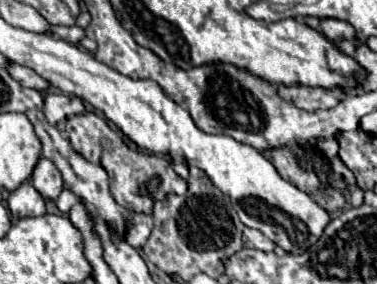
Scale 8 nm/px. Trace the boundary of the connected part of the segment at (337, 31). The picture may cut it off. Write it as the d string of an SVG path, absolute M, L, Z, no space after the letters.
M335 18L321 20L321 32L331 40L331 42L341 42L341 40L351 40L355 38L355 30L351 24Z

